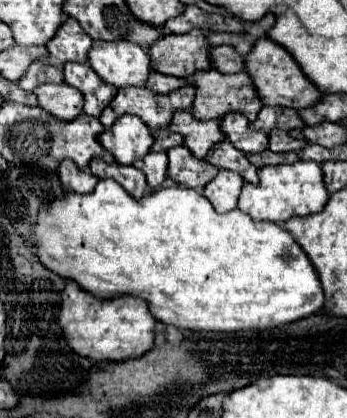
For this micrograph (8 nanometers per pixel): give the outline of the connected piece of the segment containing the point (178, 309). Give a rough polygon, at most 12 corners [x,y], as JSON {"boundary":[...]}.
{"boundary":[[200,191],[42,207],[38,261],[194,331],[324,305],[302,247]]}

